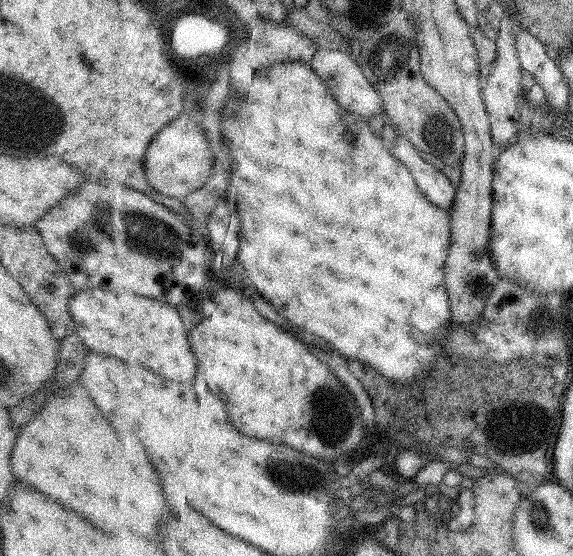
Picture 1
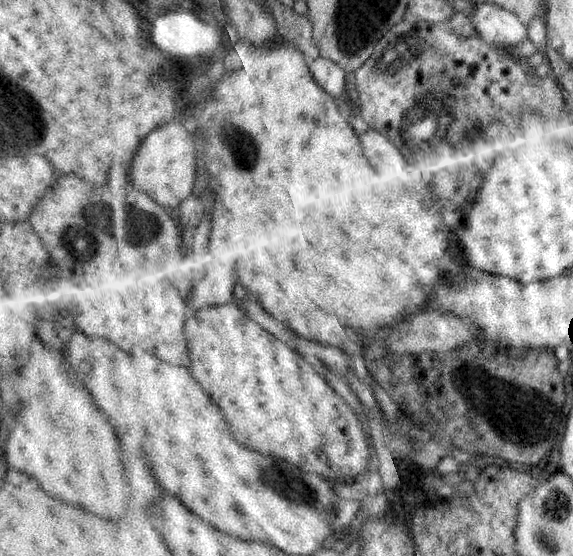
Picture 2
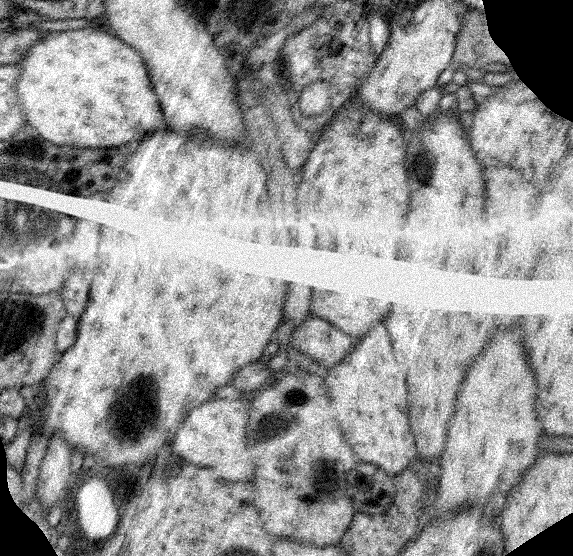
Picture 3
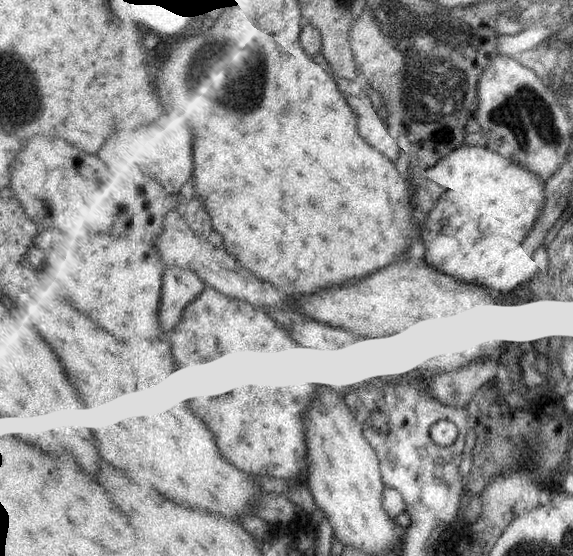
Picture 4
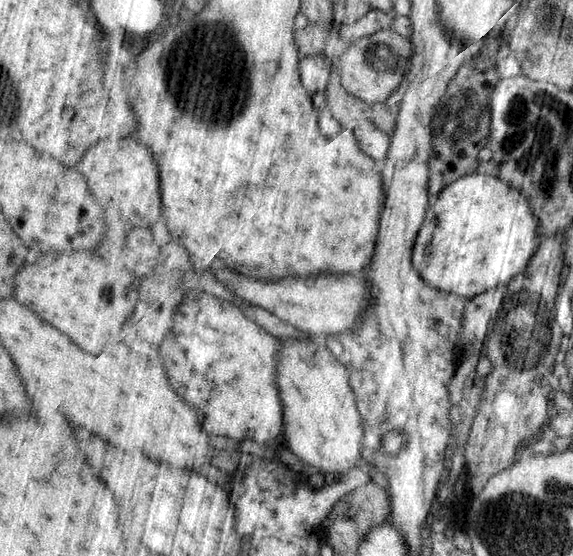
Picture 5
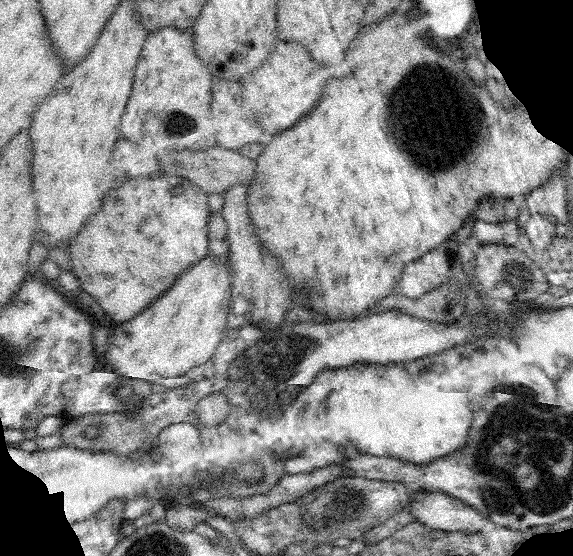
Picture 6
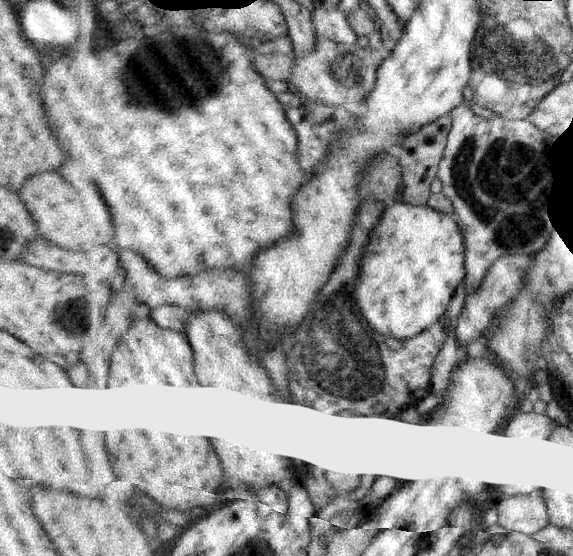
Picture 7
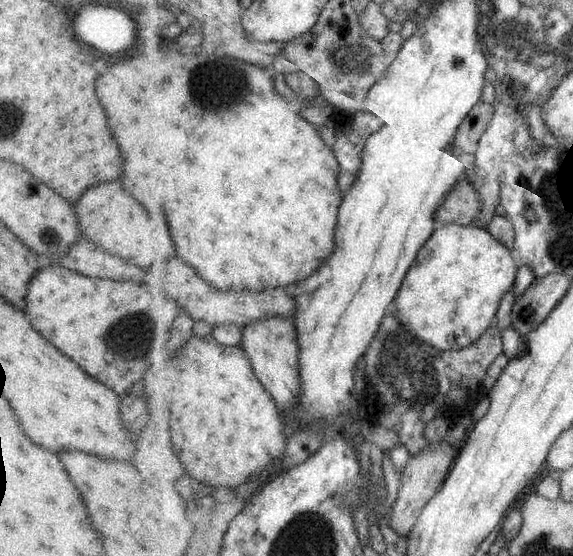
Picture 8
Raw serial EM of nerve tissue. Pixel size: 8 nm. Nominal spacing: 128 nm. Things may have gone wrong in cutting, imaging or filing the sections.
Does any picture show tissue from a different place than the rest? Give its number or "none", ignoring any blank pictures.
none

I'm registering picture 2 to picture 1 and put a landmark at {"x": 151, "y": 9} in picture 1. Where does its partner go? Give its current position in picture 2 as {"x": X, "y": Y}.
{"x": 147, "y": 9}

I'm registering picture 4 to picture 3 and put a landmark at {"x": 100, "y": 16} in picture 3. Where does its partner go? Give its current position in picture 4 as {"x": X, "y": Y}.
{"x": 547, "y": 252}

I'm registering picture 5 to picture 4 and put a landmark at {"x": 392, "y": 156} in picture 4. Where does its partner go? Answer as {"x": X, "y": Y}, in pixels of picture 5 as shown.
{"x": 392, "y": 163}

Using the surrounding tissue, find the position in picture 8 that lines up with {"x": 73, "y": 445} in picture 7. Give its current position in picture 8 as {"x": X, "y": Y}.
{"x": 139, "y": 431}

